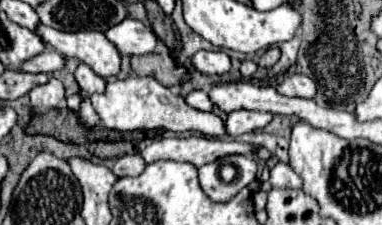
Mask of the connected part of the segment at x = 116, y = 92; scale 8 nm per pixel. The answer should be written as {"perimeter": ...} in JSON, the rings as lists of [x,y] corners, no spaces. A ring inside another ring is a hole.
{"perimeter":[[[129,76],[125,80],[111,80],[103,94],[93,94],[91,104],[97,110],[101,124],[111,130],[173,130],[173,132],[189,132],[197,130],[203,136],[223,138],[223,120],[213,112],[201,112],[185,104],[179,96],[177,88],[167,88],[159,84],[155,78],[139,78]]]}

